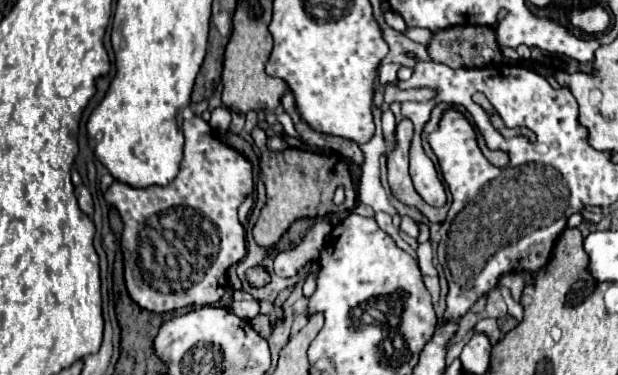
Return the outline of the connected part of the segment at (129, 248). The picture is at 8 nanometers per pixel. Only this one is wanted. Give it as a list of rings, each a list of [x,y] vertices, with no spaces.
[[[194,116],[182,122],[184,130],[184,158],[178,176],[168,186],[132,188],[114,180],[104,192],[104,200],[116,206],[122,216],[122,252],[126,268],[126,288],[130,298],[150,312],[170,312],[192,304],[214,304],[222,298],[228,278],[226,270],[240,262],[246,254],[244,226],[238,220],[240,202],[252,192],[252,164],[234,148],[224,144],[206,120]]]

